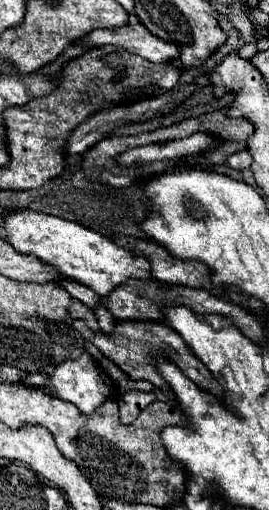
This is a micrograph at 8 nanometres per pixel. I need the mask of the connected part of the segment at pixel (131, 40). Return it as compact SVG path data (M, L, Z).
M140 22L136 24L124 24L120 28L112 30L98 30L98 46L112 44L118 48L124 48L132 54L138 54L150 62L168 62L172 58L178 58L178 48L156 38Z

